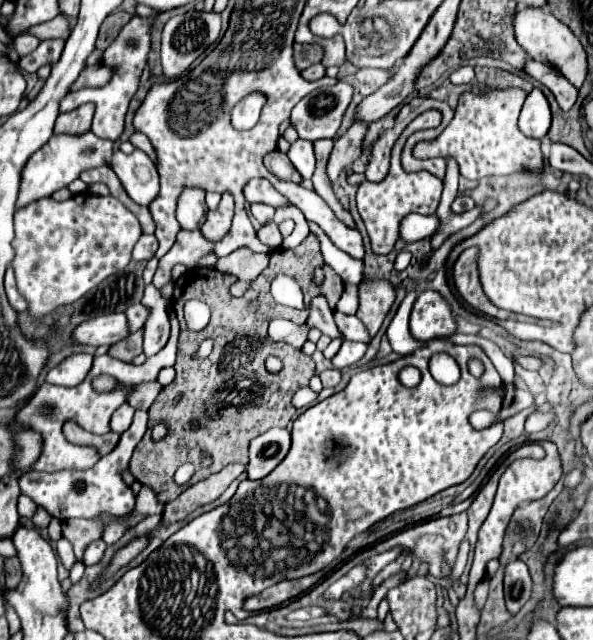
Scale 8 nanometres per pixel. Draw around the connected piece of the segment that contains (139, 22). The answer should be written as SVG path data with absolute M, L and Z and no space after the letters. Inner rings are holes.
M133 17L117 35L117 39L105 49L103 55L103 63L109 67L115 67L115 75L113 79L99 89L79 89L79 91L71 91L63 101L61 101L61 111L71 111L79 105L83 105L85 101L93 101L97 105L95 109L95 117L93 117L93 133L97 137L103 139L119 139L121 131L123 131L123 121L125 121L125 113L129 107L131 97L137 91L139 85L139 75L147 63L147 53L149 53L149 45L151 45L151 37L149 37L149 19L147 17ZM131 37L143 37L143 39L135 39L135 47L127 47L127 43L131 43Z

